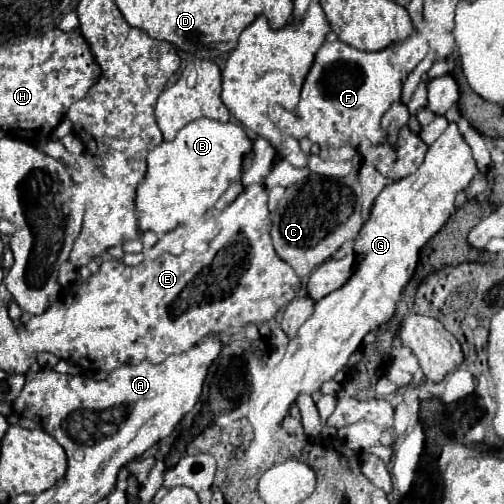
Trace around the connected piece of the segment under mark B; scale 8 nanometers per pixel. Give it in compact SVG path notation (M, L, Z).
M200 117L188 123L186 127L182 127L174 141L162 141L146 155L146 173L144 179L140 179L140 183L136 185L134 211L136 211L138 231L154 231L160 237L166 231L174 229L176 225L186 223L188 217L210 211L216 199L226 191L226 187L240 179L240 161L248 149L250 149L250 139L246 137L242 125L234 121L220 123L208 117Z

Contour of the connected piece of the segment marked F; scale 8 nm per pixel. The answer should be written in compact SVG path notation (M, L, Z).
M412 29L408 39L390 43L380 51L362 51L338 39L324 43L316 51L304 77L298 107L294 111L286 111L272 105L268 115L284 135L308 139L310 143L326 149L340 149L342 145L358 149L362 139L370 145L384 145L386 137L382 133L380 119L394 103L398 103L402 81L428 55L428 51L430 43L418 29Z

